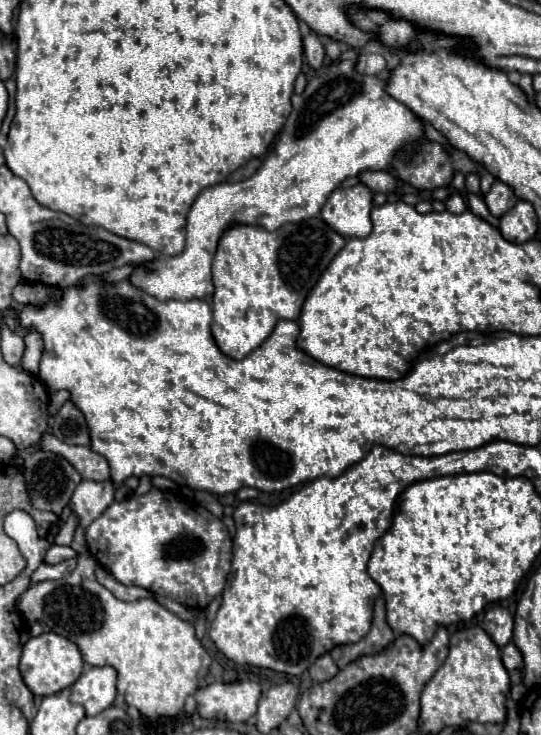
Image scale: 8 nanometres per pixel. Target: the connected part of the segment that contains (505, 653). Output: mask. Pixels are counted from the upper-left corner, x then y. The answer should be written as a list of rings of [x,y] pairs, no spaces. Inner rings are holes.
[[[509,642],[507,646],[501,648],[501,656],[503,656],[503,664],[507,670],[517,670],[523,668],[523,656],[517,650],[517,646],[513,642]]]

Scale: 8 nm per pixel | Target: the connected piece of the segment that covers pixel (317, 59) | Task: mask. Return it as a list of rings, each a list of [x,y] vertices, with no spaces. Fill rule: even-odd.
[[[317,34],[305,36],[305,38],[303,38],[303,48],[305,48],[307,64],[309,64],[313,70],[319,70],[319,68],[323,66],[323,60],[325,60],[325,48],[323,48],[323,44],[319,42],[319,36],[317,36]]]

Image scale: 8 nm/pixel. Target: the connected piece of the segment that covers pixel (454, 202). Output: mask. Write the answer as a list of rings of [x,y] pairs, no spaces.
[[[457,192],[449,196],[449,200],[445,202],[445,206],[447,206],[447,210],[449,210],[449,212],[455,212],[455,214],[459,214],[459,212],[463,212],[463,210],[467,208],[465,200],[463,200],[463,198],[461,198],[461,194],[457,194]]]

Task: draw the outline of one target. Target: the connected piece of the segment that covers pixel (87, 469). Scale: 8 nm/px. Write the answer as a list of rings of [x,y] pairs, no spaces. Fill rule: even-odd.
[[[43,434],[41,442],[43,442],[43,450],[51,450],[67,458],[85,480],[95,480],[95,482],[111,480],[107,460],[97,452],[93,452],[89,446],[69,446],[51,434]]]

